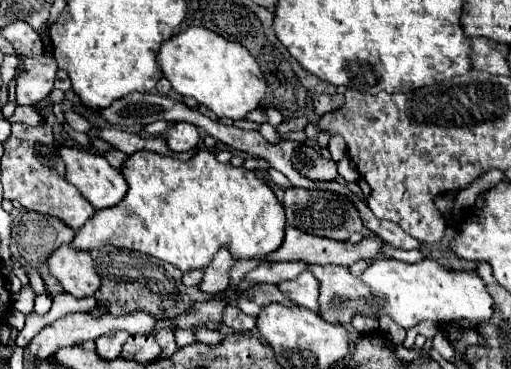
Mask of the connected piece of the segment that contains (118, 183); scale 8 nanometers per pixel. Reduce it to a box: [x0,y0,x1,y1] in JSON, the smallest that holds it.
[60,148,126,208]

